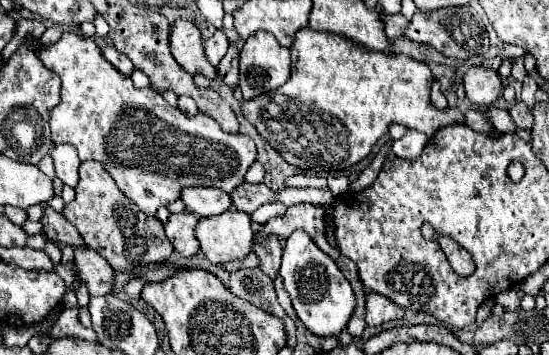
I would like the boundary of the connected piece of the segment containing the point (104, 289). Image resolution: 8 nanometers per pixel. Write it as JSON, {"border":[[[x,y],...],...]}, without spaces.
{"border":[[[77,249],[75,263],[79,267],[79,277],[87,283],[91,295],[103,297],[113,291],[115,271],[107,263],[107,259],[103,259],[99,253],[95,253],[93,249]]]}

